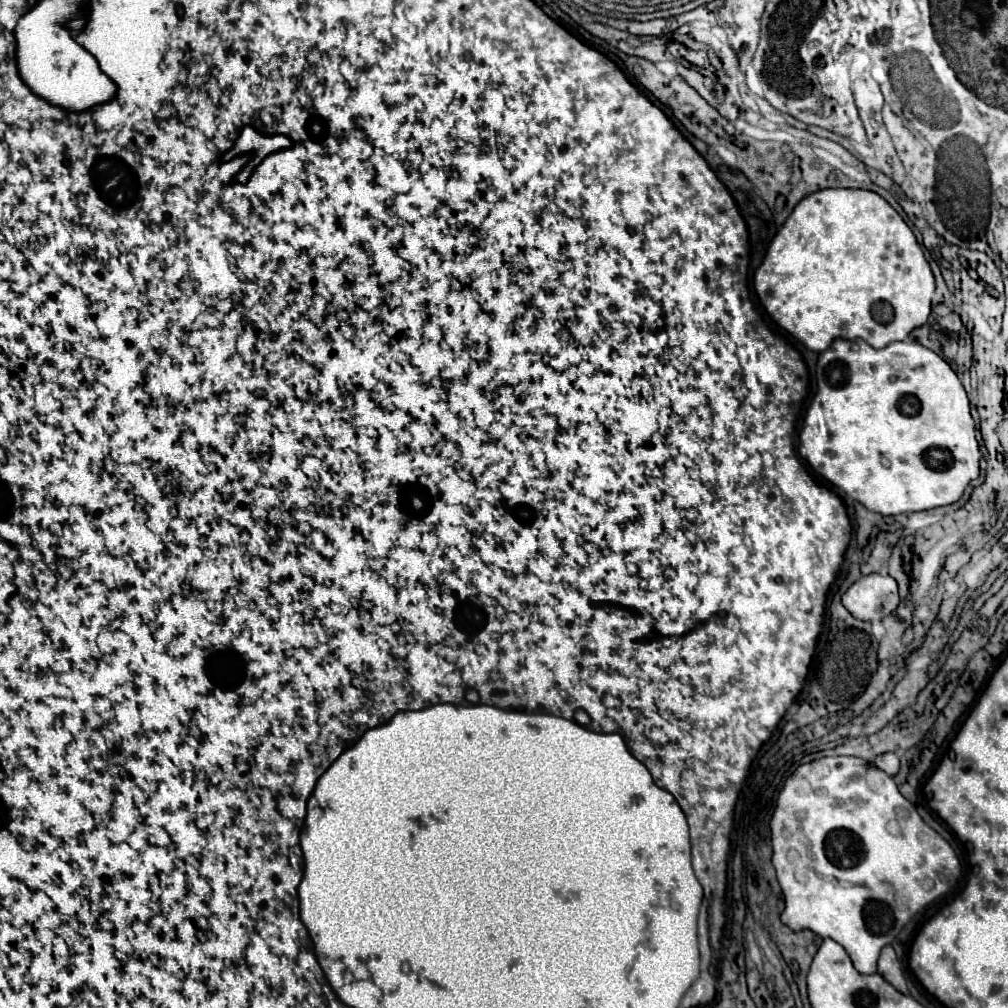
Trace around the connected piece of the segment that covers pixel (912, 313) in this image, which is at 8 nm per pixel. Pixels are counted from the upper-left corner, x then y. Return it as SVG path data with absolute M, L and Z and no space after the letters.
M827 188L827 190L819 190L819 192L813 192L811 196L803 198L795 206L791 216L785 220L785 224L779 228L779 232L775 234L775 238L773 238L761 266L755 270L753 282L755 282L755 292L757 292L763 308L767 310L767 314L781 328L785 328L791 336L801 340L813 352L827 350L833 344L833 340L837 340L837 338L843 338L843 340L863 338L873 348L885 348L891 342L905 340L915 328L919 328L919 326L923 326L927 322L927 318L931 314L931 296L933 296L933 290L935 290L935 278L931 274L929 262L925 260L923 250L915 240L915 234L903 222L903 218L879 194L867 192L867 190L851 190L851 188Z

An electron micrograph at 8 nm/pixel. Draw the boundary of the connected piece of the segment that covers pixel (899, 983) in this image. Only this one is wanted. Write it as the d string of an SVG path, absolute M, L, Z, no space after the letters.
M885 946L885 948L881 950L877 972L879 972L895 990L899 990L899 992L903 992L903 994L909 994L907 984L905 984L905 978L903 978L903 972L901 972L901 966L899 966L897 956L895 956L895 950L893 950L891 946Z

